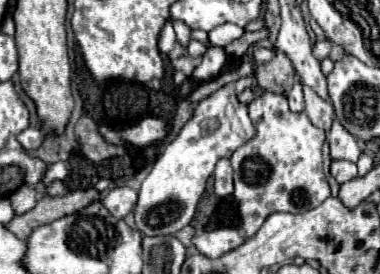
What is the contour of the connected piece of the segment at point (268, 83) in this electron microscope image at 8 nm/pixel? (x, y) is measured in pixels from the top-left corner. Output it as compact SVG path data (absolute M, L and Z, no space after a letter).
M276 52L276 56L270 62L256 64L254 76L262 90L270 90L284 96L292 90L292 84L294 84L292 62L282 52Z

